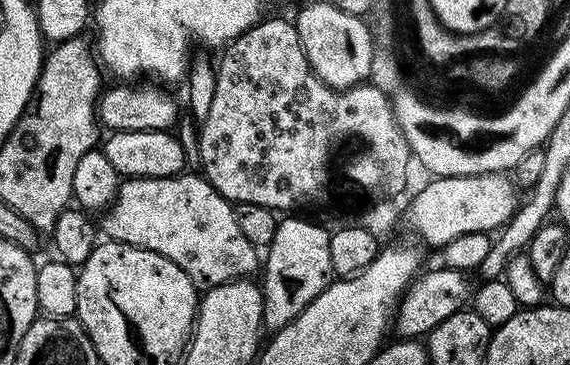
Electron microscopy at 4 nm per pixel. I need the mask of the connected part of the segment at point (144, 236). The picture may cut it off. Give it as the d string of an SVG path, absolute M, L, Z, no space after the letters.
M188 172L180 173L176 177L172 178L143 178L143 177L128 177L126 181L119 187L119 193L114 202L111 203L109 209L102 215L103 226L101 222L101 230L103 230L108 239L112 242L124 242L130 246L140 246L146 250L152 250L157 252L161 256L165 256L169 260L173 260L173 264L177 264L183 269L186 274L195 281L196 287L199 288L210 288L212 286L220 286L226 282L233 282L236 278L247 278L255 269L258 271L261 266L261 254L260 251L253 245L249 244L249 240L245 240L245 235L241 233L241 227L237 225L237 216L235 215L232 203L228 202L227 199L220 196L215 191L210 182L206 178L200 176L198 173L187 174Z

